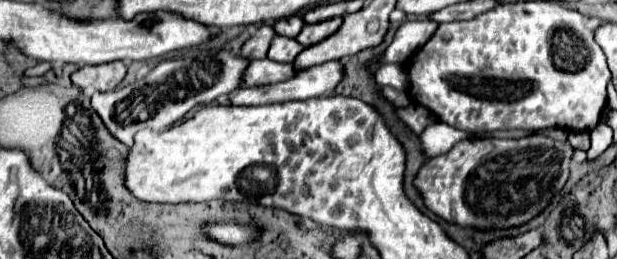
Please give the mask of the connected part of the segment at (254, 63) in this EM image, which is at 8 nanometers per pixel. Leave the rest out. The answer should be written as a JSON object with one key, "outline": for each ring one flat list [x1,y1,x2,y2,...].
{"outline":[[269,58,251,60,247,74,243,74,243,86,261,86,261,84,275,84,297,74,293,64,279,64]]}

